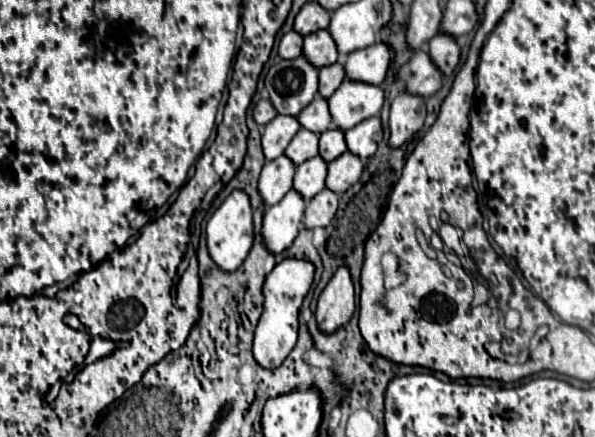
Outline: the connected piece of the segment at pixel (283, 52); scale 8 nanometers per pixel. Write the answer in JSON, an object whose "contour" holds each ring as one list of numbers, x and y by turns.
{"contour":[[291,30,291,32,287,32,287,34,281,38,279,48,277,48,277,54,279,54,283,60,293,60,293,58,301,56,301,42,303,42,303,38,301,38,295,30]]}

